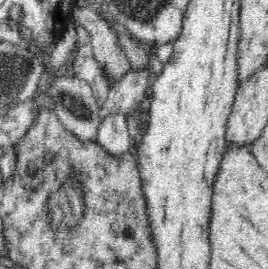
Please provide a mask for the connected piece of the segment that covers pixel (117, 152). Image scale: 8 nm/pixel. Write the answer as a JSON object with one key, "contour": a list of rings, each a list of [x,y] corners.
{"contour":[[[123,113],[109,114],[101,120],[95,140],[111,156],[121,156],[135,148],[132,124]]]}

